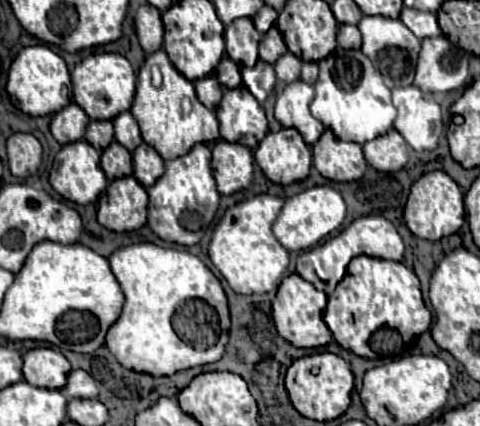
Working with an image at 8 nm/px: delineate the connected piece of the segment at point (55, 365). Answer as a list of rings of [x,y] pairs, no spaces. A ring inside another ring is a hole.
[[[49,347],[31,349],[23,357],[23,375],[25,381],[45,389],[63,389],[67,375],[71,371],[69,361]]]

